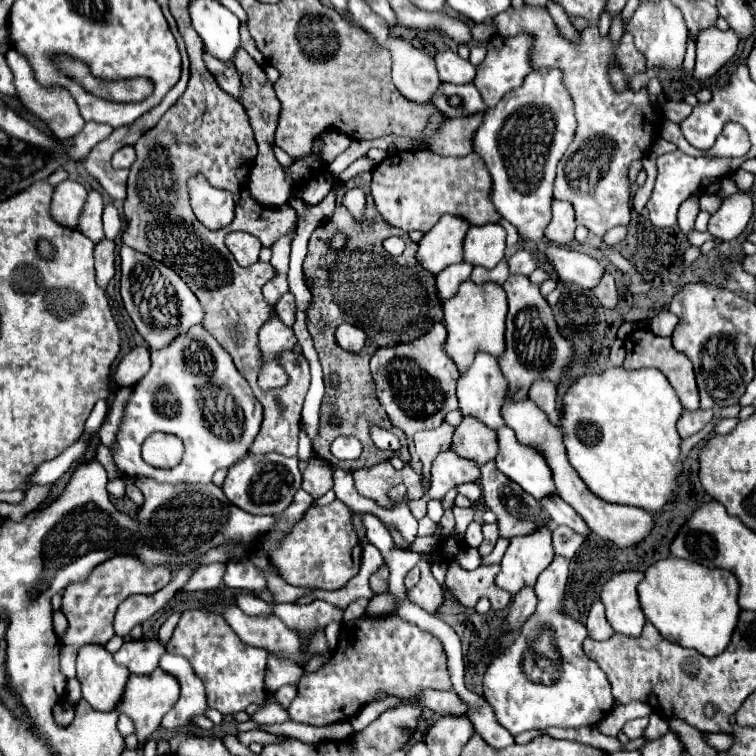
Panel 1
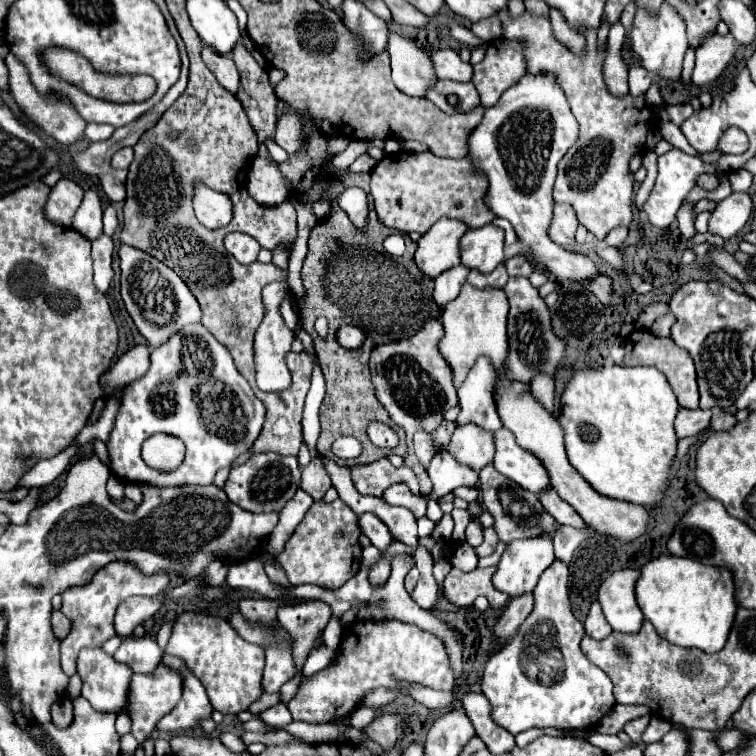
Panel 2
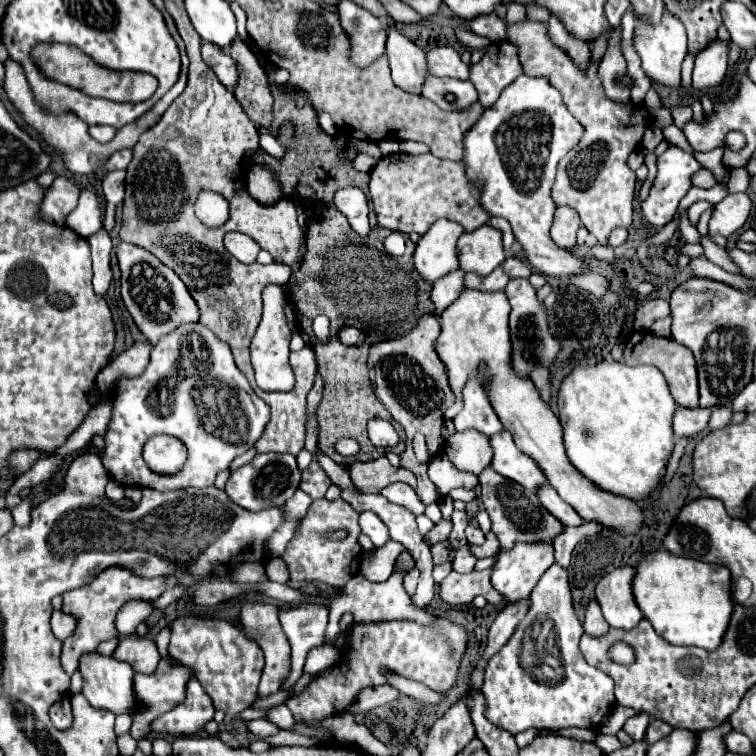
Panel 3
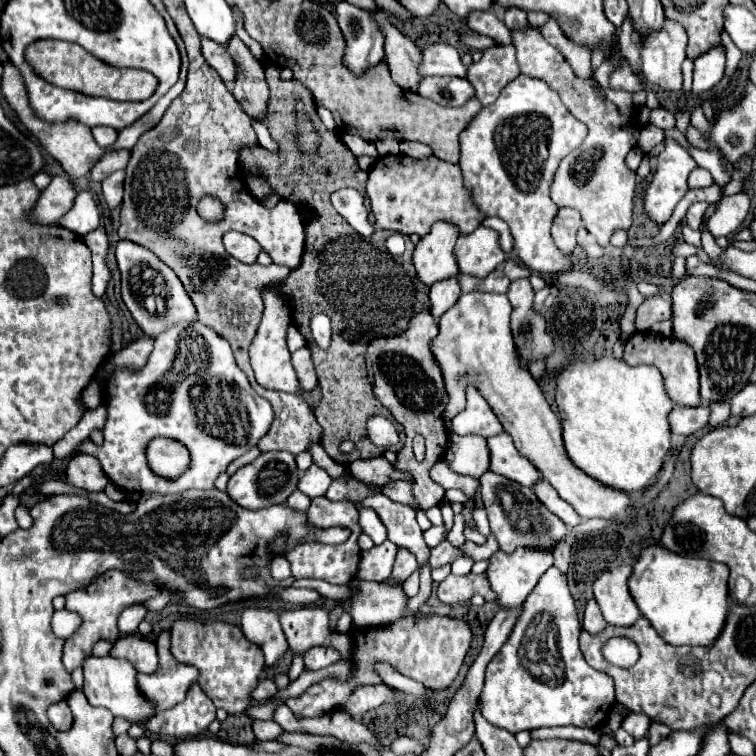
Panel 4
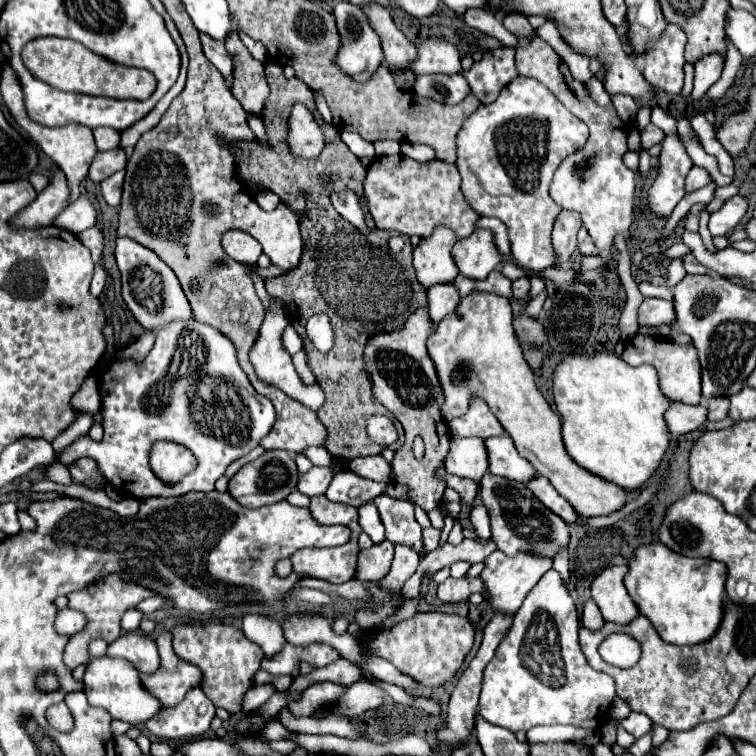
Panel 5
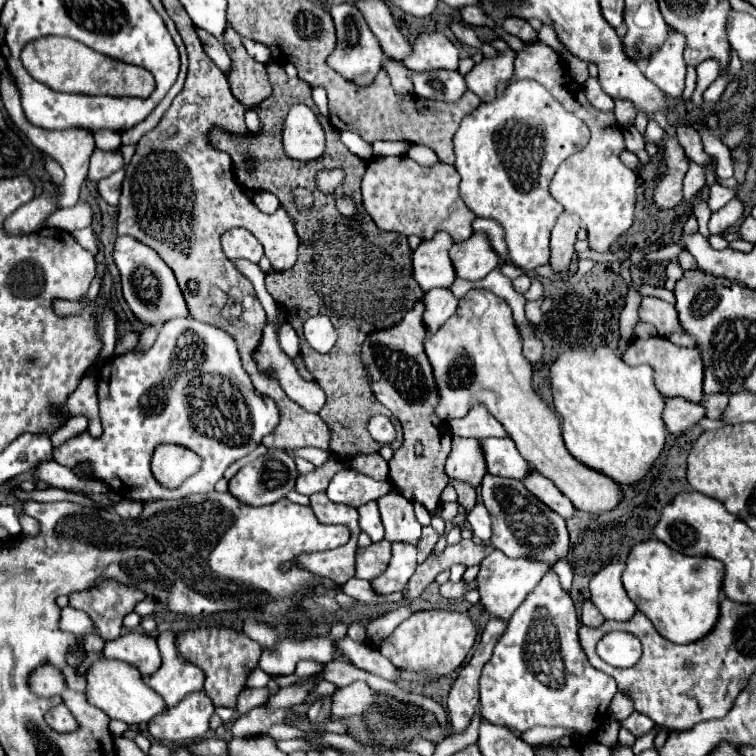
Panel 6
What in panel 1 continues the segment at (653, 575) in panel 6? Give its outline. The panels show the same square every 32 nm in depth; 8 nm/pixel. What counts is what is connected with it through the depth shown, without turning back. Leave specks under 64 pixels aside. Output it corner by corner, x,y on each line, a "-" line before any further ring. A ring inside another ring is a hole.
664,558
654,564
650,564
644,570
644,580
638,584
638,600
646,614
646,618
658,628
658,632
684,648
694,648
702,652
704,656
716,656
724,652
724,648
730,642
730,636
734,632
734,626
738,622
738,580
728,570
718,568
706,568
702,564
696,564
692,560
680,560
680,558

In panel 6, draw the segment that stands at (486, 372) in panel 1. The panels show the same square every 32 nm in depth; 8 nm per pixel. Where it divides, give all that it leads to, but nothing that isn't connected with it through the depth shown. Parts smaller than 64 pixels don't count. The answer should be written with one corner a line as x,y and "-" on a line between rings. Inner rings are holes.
474,406
464,418
450,420
448,422
452,428
452,434
458,434
462,438
488,438
488,436
498,436
504,438
508,436
504,426
486,412
484,406

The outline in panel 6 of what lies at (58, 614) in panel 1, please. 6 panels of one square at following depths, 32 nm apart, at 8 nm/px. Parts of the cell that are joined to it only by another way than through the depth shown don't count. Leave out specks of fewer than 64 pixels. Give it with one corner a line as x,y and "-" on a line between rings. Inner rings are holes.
70,606
61,609
59,626
62,631
70,632
75,636
82,636
94,631
93,622
89,616

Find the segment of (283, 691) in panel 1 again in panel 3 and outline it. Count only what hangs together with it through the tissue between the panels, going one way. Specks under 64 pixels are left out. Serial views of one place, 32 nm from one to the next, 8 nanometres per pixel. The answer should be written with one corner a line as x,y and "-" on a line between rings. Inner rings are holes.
304,604
298,608
280,610
282,630
292,646
292,672
284,690
292,688
304,670
304,660
310,648
326,644
326,628
329,621
329,608
320,604

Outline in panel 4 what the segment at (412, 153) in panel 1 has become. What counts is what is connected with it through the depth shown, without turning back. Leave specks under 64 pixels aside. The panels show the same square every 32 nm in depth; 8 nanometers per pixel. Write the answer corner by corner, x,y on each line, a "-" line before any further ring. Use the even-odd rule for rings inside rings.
404,154
380,156
368,172
366,194
370,198
370,212
376,218
374,226
406,236
426,236
438,220
454,224
460,228
460,234
470,234
484,218
464,190
460,166
444,162
436,156
426,160
414,160

